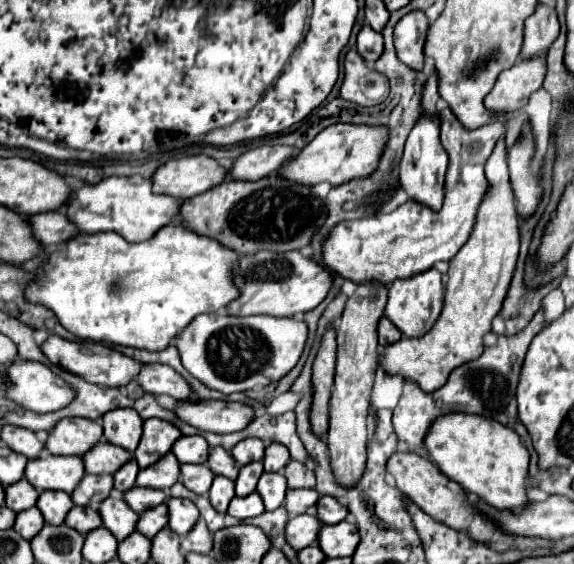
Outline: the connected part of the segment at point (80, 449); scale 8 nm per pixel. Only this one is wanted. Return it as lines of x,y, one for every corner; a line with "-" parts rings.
66,417
50,429
46,449
52,455
84,455
100,441
100,437
100,421
84,421
84,417

